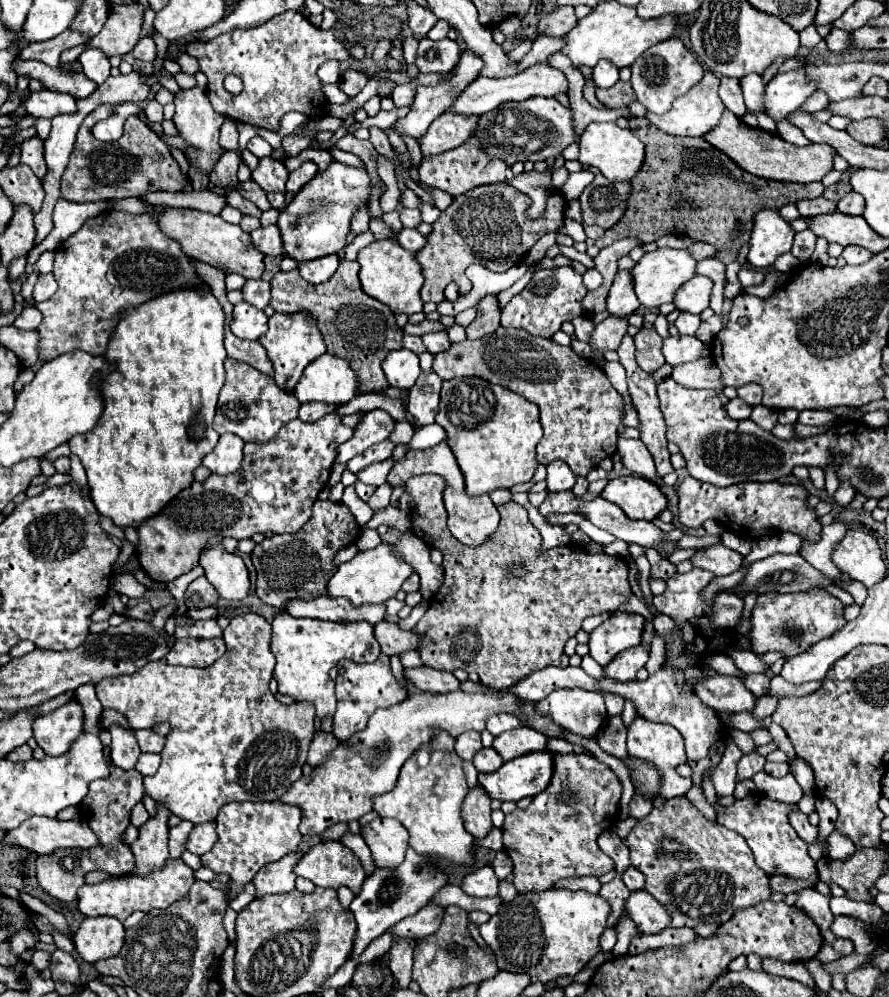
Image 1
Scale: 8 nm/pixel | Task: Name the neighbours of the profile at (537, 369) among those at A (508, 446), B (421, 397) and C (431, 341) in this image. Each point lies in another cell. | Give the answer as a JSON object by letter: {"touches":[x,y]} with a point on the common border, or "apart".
{"A":{"touches":[516,393]},"B":{"touches":[438,374]},"C":{"touches":[444,351]}}

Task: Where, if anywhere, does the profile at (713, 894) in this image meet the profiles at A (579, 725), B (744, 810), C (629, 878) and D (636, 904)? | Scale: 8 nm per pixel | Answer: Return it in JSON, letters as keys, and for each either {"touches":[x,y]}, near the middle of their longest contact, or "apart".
{"A":"apart","B":{"touches":[747,844]},"C":{"touches":[640,873]},"D":{"touches":[659,903]}}

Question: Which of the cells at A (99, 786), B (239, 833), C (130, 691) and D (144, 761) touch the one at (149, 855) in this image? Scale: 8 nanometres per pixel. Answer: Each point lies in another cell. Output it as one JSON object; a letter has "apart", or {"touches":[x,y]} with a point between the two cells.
{"A":{"touches":[134,858]},"B":"apart","C":{"touches":[166,805]},"D":"apart"}

